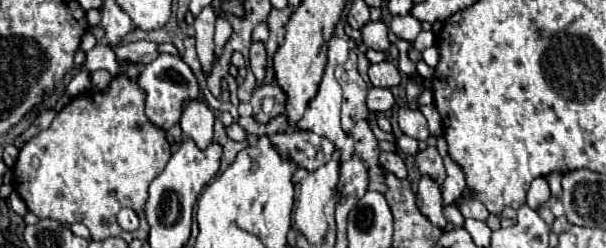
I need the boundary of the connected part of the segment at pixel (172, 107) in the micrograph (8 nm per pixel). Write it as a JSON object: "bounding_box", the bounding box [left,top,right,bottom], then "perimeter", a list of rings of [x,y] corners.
{"bounding_box":[138,53,198,129],"perimeter":[[[168,53],[158,55],[158,59],[154,59],[142,69],[138,85],[146,91],[146,117],[162,129],[170,129],[174,123],[180,121],[182,103],[186,99],[198,97],[198,81],[192,69],[178,55],[168,55]]]}

